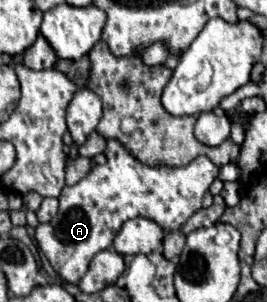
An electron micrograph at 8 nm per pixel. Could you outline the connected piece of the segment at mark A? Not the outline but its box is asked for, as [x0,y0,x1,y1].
[36,140,218,284]

